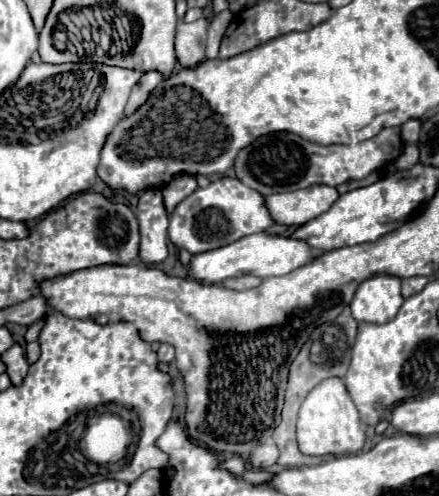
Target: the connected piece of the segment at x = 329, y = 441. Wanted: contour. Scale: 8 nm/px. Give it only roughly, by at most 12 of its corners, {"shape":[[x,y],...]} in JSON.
{"shape":[[340,377],[320,381],[298,411],[306,455],[350,455],[364,425]]}

